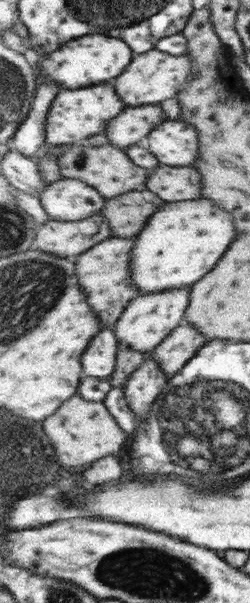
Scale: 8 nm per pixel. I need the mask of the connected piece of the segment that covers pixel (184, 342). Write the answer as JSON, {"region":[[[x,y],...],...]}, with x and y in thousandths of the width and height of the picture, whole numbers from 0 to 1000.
{"region":[[[724,537],[660,566],[608,580],[620,600],[664,615],[684,629],[828,570],[828,557],[764,537]]]}

